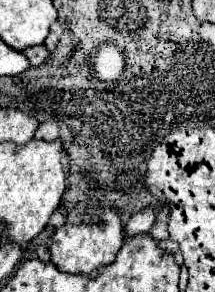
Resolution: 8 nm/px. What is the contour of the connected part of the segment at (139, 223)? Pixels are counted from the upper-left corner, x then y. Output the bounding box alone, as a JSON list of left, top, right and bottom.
[126,205,156,237]

